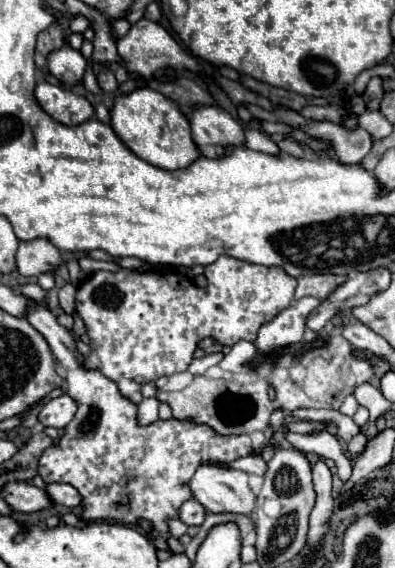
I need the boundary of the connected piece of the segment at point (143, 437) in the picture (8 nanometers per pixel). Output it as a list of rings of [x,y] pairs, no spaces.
[[[27,298],[27,312],[23,318],[43,334],[47,340],[53,356],[65,366],[67,370],[67,386],[69,386],[69,396],[77,402],[77,414],[65,428],[65,434],[61,436],[59,446],[51,446],[45,450],[39,462],[39,476],[51,484],[51,482],[67,482],[79,490],[83,496],[83,522],[91,520],[119,520],[125,524],[135,524],[137,520],[145,518],[153,522],[153,534],[149,534],[155,542],[155,548],[167,550],[167,518],[177,518],[177,510],[181,502],[189,500],[189,490],[185,490],[185,478],[191,478],[199,464],[203,460],[217,460],[217,462],[233,462],[237,458],[243,458],[251,454],[251,438],[249,436],[225,436],[221,438],[219,434],[213,434],[209,426],[197,426],[195,422],[177,422],[175,418],[171,420],[157,420],[153,426],[137,426],[137,406],[123,398],[119,394],[119,388],[113,380],[105,378],[99,370],[85,370],[81,366],[81,354],[73,350],[73,334],[61,326],[55,316],[49,312],[47,306]]]

